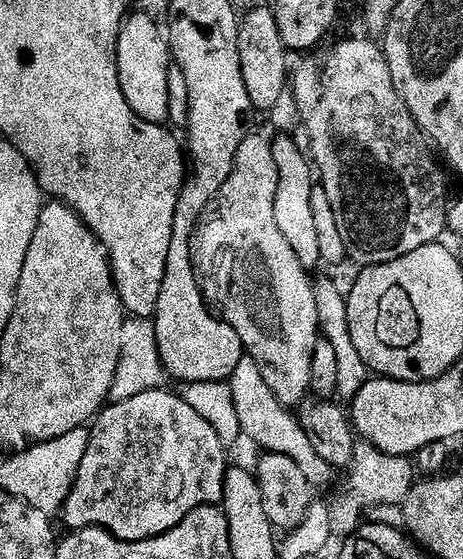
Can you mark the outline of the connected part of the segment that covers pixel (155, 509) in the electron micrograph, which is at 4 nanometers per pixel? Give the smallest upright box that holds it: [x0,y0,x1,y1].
[63,388,226,542]

